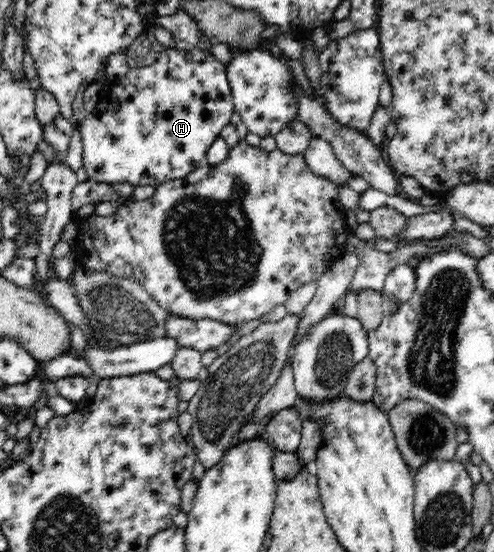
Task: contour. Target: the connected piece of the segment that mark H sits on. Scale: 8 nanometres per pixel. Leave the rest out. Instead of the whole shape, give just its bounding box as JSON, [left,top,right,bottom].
[79,46,234,187]

